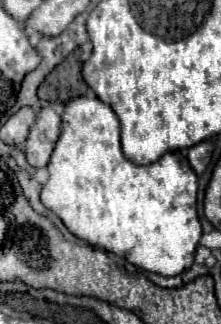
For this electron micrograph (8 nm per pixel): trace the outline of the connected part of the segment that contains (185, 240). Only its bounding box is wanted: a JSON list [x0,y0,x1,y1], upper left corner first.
[42,96,202,276]

